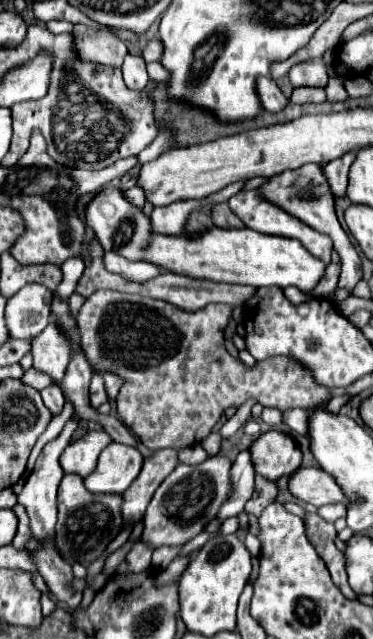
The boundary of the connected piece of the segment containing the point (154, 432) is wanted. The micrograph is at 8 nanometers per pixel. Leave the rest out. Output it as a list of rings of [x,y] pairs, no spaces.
[[[95,291],[91,297],[87,297],[87,301],[83,303],[83,307],[79,309],[77,313],[77,331],[81,335],[81,347],[83,347],[83,353],[87,355],[89,363],[95,367],[99,365],[99,369],[111,369],[113,373],[119,373],[119,377],[123,377],[123,389],[119,391],[119,397],[117,397],[117,411],[119,411],[119,417],[121,421],[139,437],[139,441],[149,447],[149,449],[185,449],[185,447],[191,447],[191,445],[197,445],[201,443],[213,429],[213,425],[219,421],[219,417],[223,415],[223,411],[227,407],[239,407],[243,405],[249,397],[255,397],[263,407],[275,407],[279,411],[287,411],[287,409],[295,409],[295,407],[301,407],[301,409],[307,409],[307,407],[315,407],[319,401],[327,399],[329,397],[329,389],[319,389],[313,381],[311,381],[311,375],[309,373],[303,373],[299,369],[299,365],[291,363],[291,359],[285,359],[285,357],[269,357],[267,361],[261,361],[261,363],[255,363],[255,367],[247,367],[243,361],[239,359],[233,359],[227,349],[225,349],[225,339],[223,339],[223,331],[229,323],[233,315],[233,307],[231,305],[207,305],[207,309],[201,309],[199,313],[187,313],[167,301],[159,301],[159,299],[151,299],[151,297],[141,297],[141,295],[127,295],[127,293],[117,293],[117,291]]]

